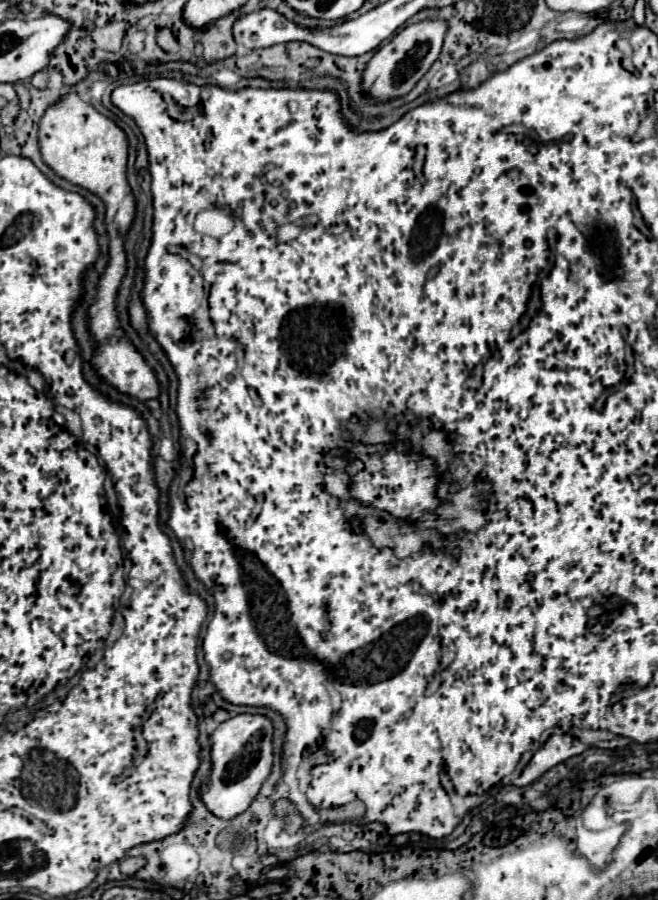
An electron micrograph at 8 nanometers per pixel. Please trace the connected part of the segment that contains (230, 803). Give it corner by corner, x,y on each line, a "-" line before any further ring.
242,713
236,717
230,717
228,721
220,723
212,739
212,773
210,781
206,785
206,791
202,793
204,805
220,819
234,819
236,815
244,813
252,799
258,795
262,783
272,771
272,733
274,725
264,715
252,715

